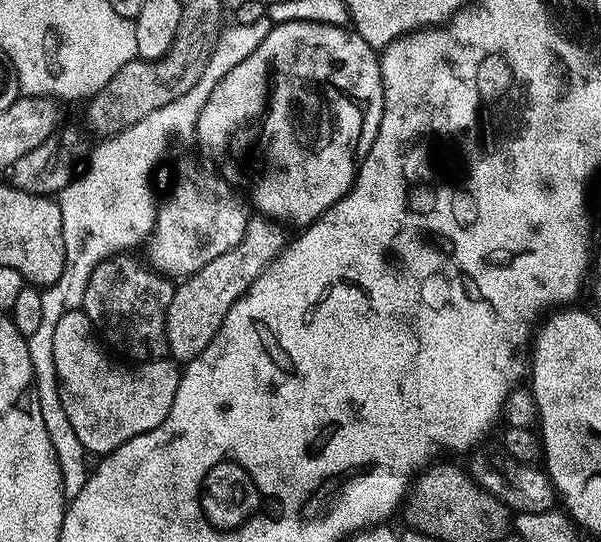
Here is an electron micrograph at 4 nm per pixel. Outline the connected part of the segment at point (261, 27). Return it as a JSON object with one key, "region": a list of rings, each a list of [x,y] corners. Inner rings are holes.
{"region":[[[268,16],[260,18],[260,22],[231,23],[229,26],[223,27],[218,34],[216,46],[208,58],[208,66],[204,66],[204,74],[200,74],[200,80],[192,86],[192,90],[188,90],[190,96],[184,94],[184,98],[176,98],[176,102],[168,102],[168,106],[164,106],[160,110],[152,110],[152,114],[140,118],[140,122],[136,122],[136,126],[128,126],[128,130],[117,132],[115,136],[105,137],[101,142],[98,142],[102,144],[95,146],[90,161],[88,161],[88,156],[85,161],[85,164],[87,163],[86,169],[84,169],[84,164],[81,171],[75,175],[73,180],[68,182],[68,186],[64,186],[64,190],[59,192],[56,197],[60,206],[60,222],[62,223],[64,246],[66,247],[66,265],[58,281],[49,285],[42,292],[41,317],[43,321],[40,322],[36,332],[27,339],[26,345],[34,371],[32,388],[36,393],[36,399],[40,402],[40,415],[44,418],[44,430],[48,430],[48,438],[52,438],[52,450],[56,450],[56,462],[60,462],[62,494],[67,498],[80,494],[80,490],[84,486],[88,475],[88,464],[86,468],[88,453],[86,447],[80,442],[76,430],[72,430],[72,422],[68,422],[68,413],[64,411],[62,395],[58,389],[56,358],[52,354],[52,333],[56,330],[56,322],[60,322],[60,318],[64,318],[66,312],[81,309],[84,290],[88,290],[88,278],[100,262],[125,253],[127,250],[132,250],[130,248],[140,243],[141,240],[143,243],[149,237],[154,228],[154,213],[156,211],[156,199],[154,200],[154,192],[150,189],[150,175],[153,174],[154,167],[161,160],[166,160],[169,156],[184,151],[189,144],[195,143],[200,110],[204,110],[204,102],[208,102],[208,94],[212,94],[212,90],[216,90],[216,82],[220,78],[224,78],[224,74],[228,74],[228,70],[232,70],[232,66],[244,62],[244,58],[248,58],[248,54],[252,54],[252,50],[256,50],[256,46],[260,46],[260,42],[264,42],[264,38],[268,38],[271,27],[272,23]]]}

